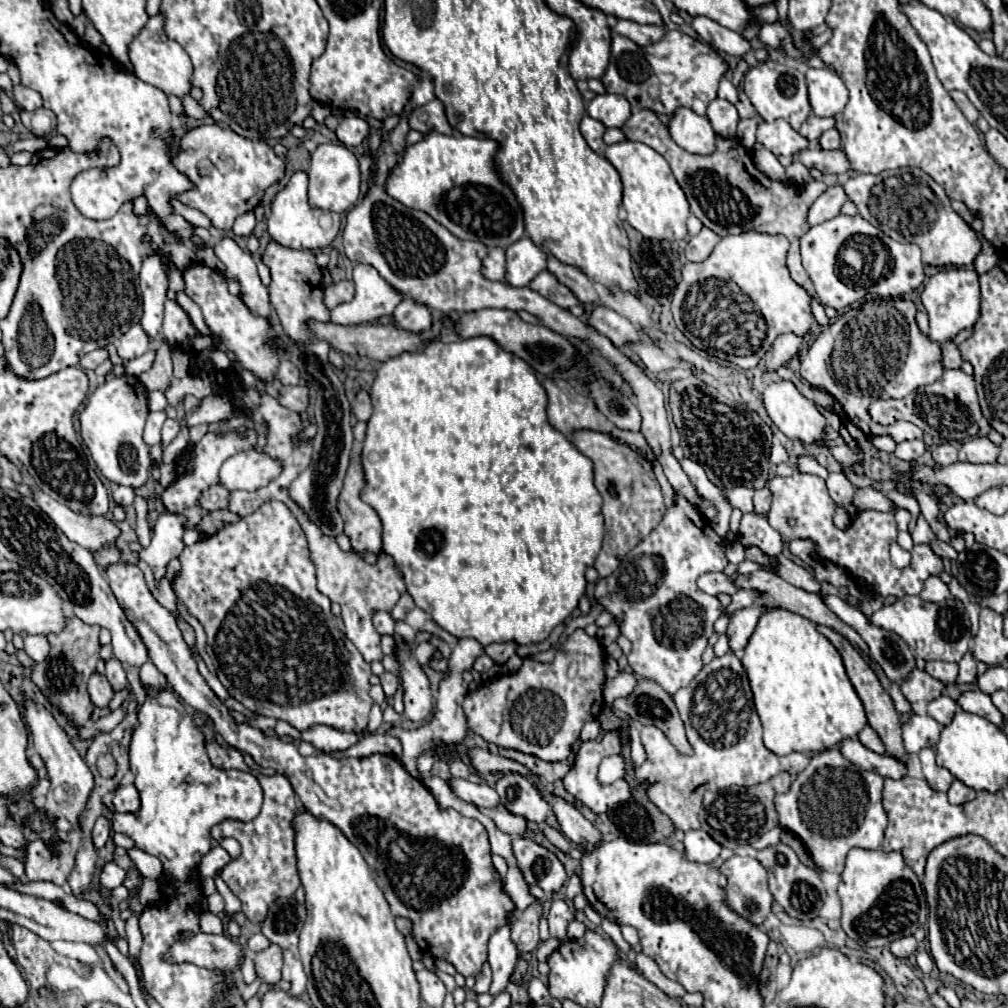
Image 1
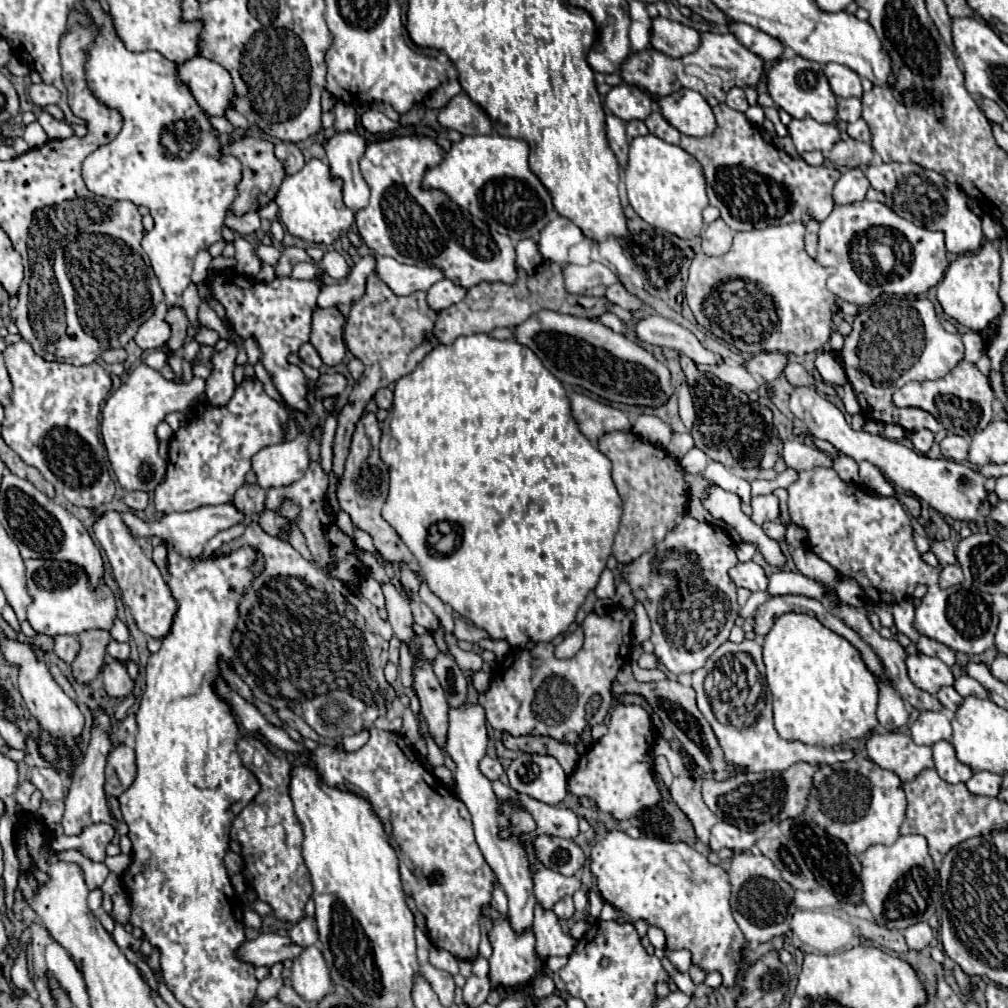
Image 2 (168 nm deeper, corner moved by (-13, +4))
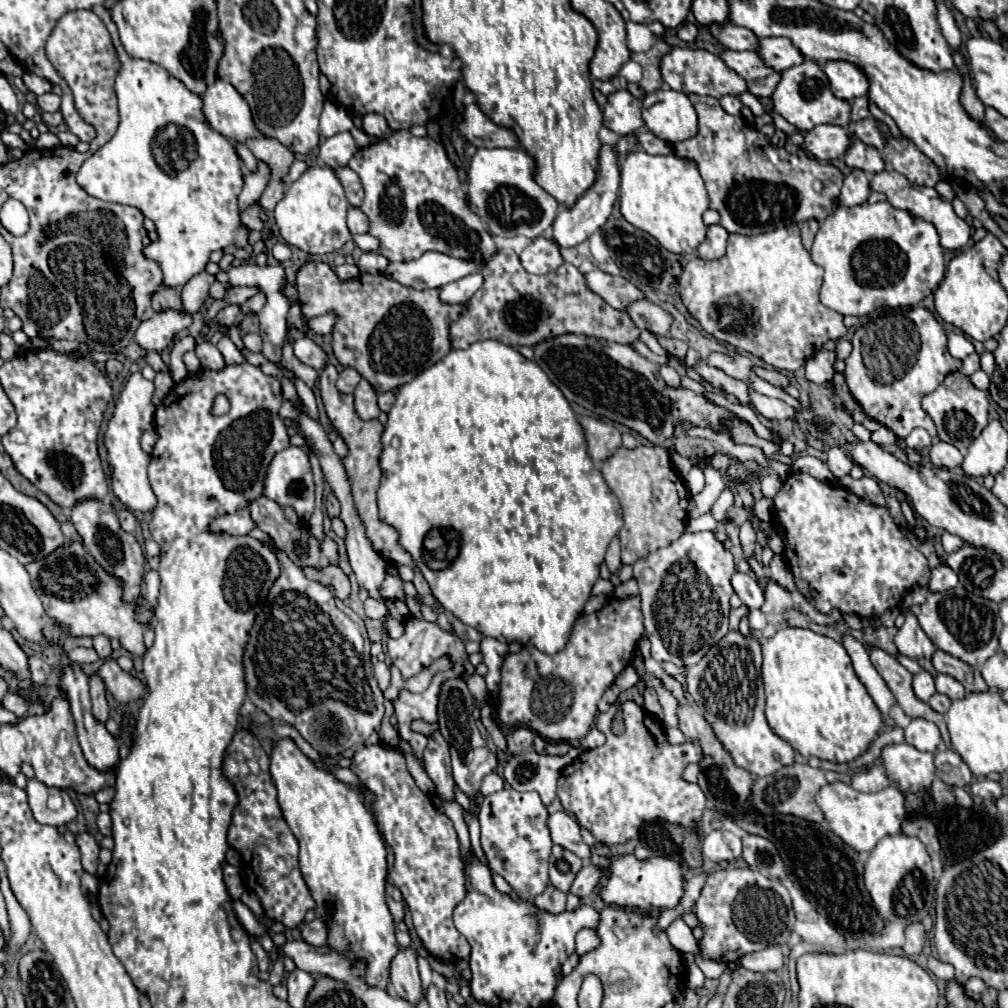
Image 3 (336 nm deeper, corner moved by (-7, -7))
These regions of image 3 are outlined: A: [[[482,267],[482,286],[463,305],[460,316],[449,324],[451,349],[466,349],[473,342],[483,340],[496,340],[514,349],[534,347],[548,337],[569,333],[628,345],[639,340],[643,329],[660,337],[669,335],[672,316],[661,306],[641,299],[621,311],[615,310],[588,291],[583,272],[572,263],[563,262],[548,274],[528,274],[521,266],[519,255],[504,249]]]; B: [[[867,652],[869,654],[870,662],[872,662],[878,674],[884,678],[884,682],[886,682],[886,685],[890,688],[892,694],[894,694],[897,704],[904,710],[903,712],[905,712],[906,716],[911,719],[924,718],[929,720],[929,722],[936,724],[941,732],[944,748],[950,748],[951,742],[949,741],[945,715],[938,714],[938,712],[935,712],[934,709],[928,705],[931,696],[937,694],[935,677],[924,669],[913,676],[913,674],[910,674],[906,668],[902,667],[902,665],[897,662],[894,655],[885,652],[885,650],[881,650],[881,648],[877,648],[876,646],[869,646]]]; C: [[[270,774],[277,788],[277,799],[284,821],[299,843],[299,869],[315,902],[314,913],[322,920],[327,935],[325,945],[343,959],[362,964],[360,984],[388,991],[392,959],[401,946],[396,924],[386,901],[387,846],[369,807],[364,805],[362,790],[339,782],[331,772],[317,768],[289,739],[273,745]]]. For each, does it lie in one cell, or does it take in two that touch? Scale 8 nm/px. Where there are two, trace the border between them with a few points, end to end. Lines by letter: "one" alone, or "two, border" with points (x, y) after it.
A: two, border (621, 311), (631, 320), (641, 330)
B: two, border (913, 676), (911, 678), (911, 687), (915, 697), (927, 703)
C: one

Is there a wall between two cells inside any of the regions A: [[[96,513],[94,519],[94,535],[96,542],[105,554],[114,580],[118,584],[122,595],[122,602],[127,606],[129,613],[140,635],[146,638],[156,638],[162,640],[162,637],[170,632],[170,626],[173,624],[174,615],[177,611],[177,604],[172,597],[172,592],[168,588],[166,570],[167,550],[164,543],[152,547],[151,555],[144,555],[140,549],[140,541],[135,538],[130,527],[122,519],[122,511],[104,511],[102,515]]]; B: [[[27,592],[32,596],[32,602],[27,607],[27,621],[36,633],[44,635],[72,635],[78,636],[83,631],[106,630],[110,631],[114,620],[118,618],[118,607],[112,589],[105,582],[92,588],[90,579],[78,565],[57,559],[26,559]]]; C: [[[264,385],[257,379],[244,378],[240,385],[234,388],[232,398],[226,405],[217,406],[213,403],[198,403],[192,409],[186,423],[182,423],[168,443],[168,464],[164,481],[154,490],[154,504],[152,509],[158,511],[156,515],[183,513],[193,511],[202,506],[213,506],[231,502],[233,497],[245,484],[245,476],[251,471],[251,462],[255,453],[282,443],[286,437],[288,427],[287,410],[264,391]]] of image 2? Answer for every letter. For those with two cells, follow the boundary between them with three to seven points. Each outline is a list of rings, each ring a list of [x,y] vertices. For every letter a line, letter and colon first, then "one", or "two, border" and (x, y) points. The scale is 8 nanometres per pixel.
A: two, border (150, 555), (161, 576), (166, 580)
B: one
C: one

